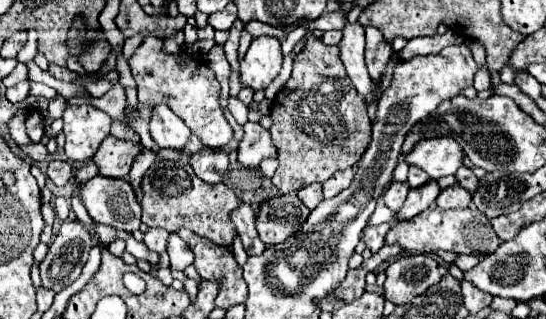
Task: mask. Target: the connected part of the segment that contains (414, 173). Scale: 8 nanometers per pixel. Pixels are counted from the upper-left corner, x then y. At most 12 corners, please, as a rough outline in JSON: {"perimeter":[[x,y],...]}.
{"perimeter":[[410,167],[408,183],[420,187],[430,181],[424,169]]}

